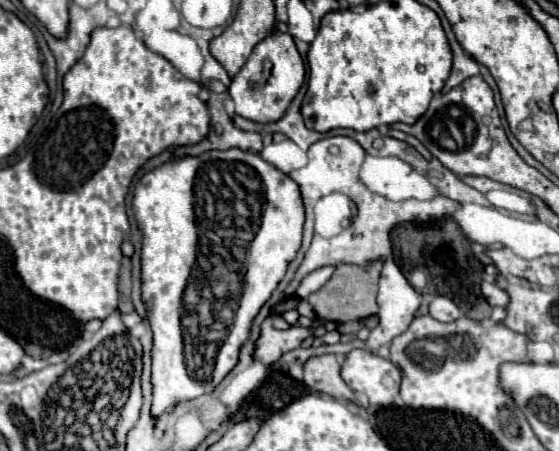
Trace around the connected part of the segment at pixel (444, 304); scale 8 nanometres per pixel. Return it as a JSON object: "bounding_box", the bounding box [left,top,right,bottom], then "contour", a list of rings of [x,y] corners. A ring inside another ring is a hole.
{"bounding_box":[430,296,462,322],"contour":[[[436,296],[430,302],[430,316],[440,320],[440,322],[454,322],[462,316],[462,312],[458,310],[458,306],[450,298]]]}

